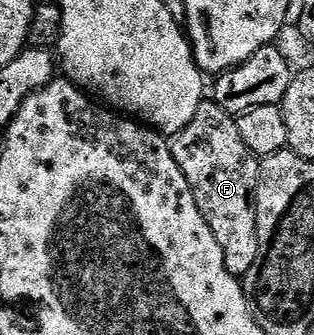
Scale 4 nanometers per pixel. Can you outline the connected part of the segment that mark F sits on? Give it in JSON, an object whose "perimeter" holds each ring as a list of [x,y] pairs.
{"perimeter":[[[205,100],[200,103],[198,112],[194,112],[194,120],[190,120],[184,131],[171,139],[170,145],[178,168],[182,168],[194,192],[198,208],[222,248],[226,268],[237,276],[253,273],[260,260],[256,193],[261,159],[253,150],[246,148],[246,140],[242,140],[236,118],[227,114],[215,100]]]}

